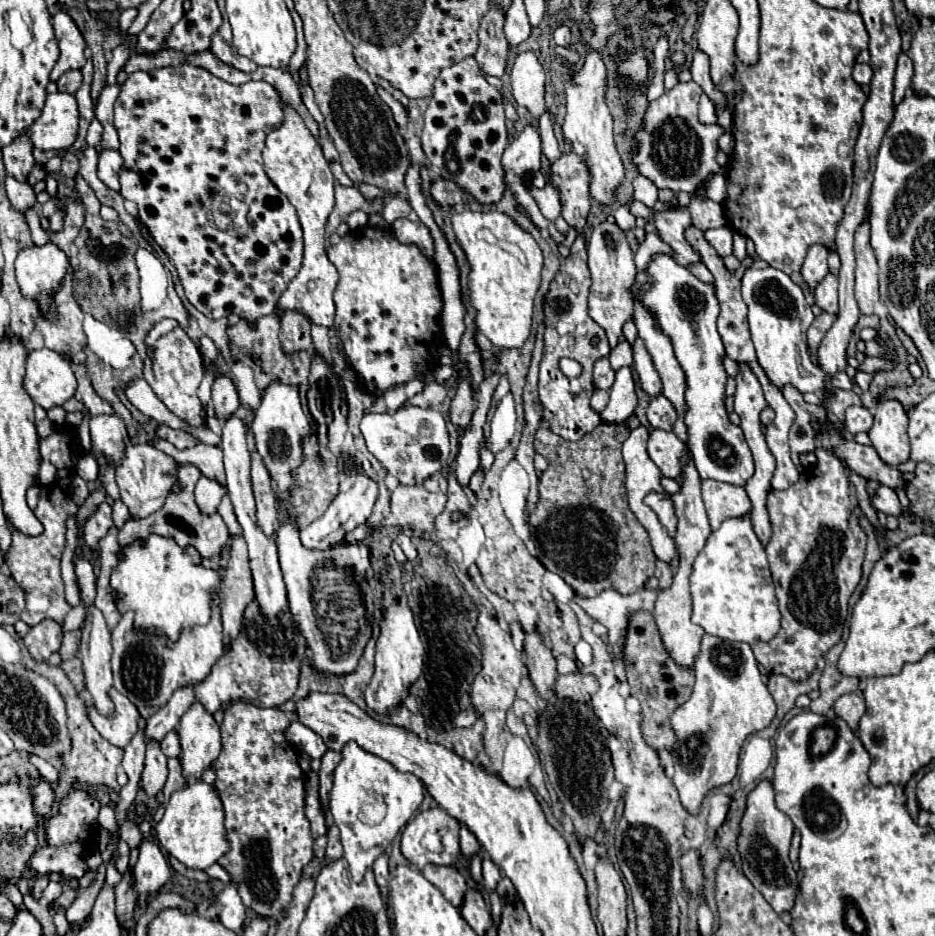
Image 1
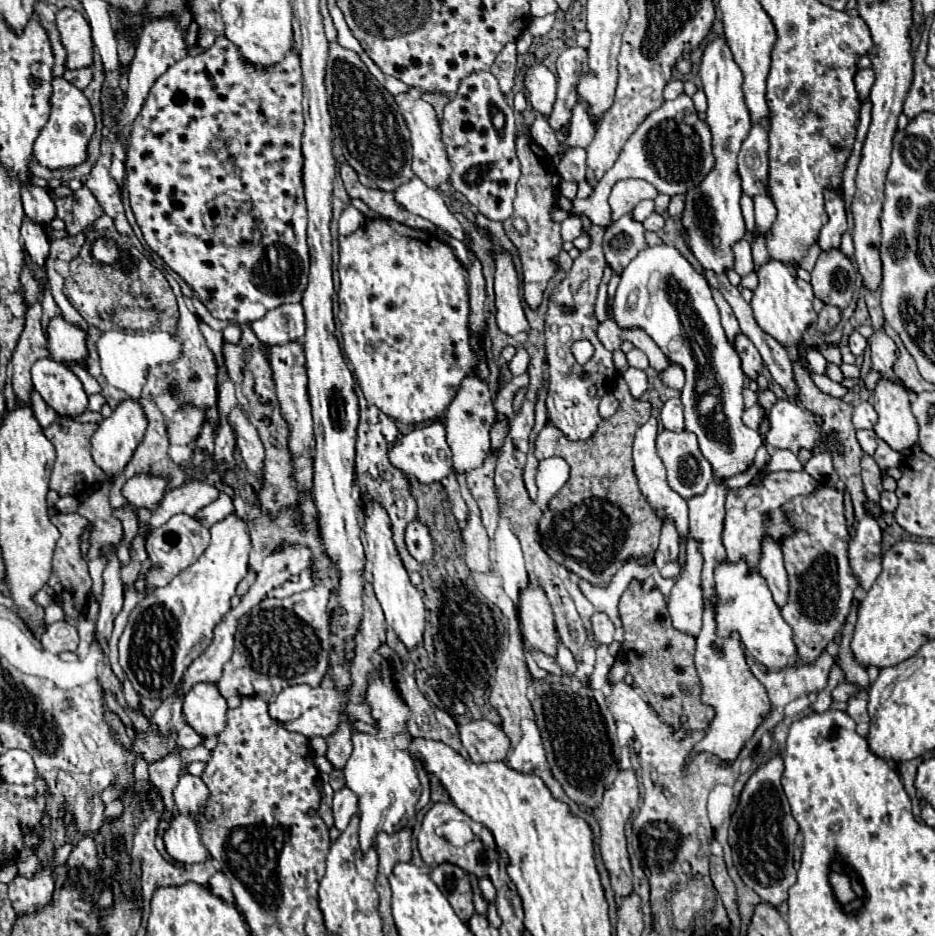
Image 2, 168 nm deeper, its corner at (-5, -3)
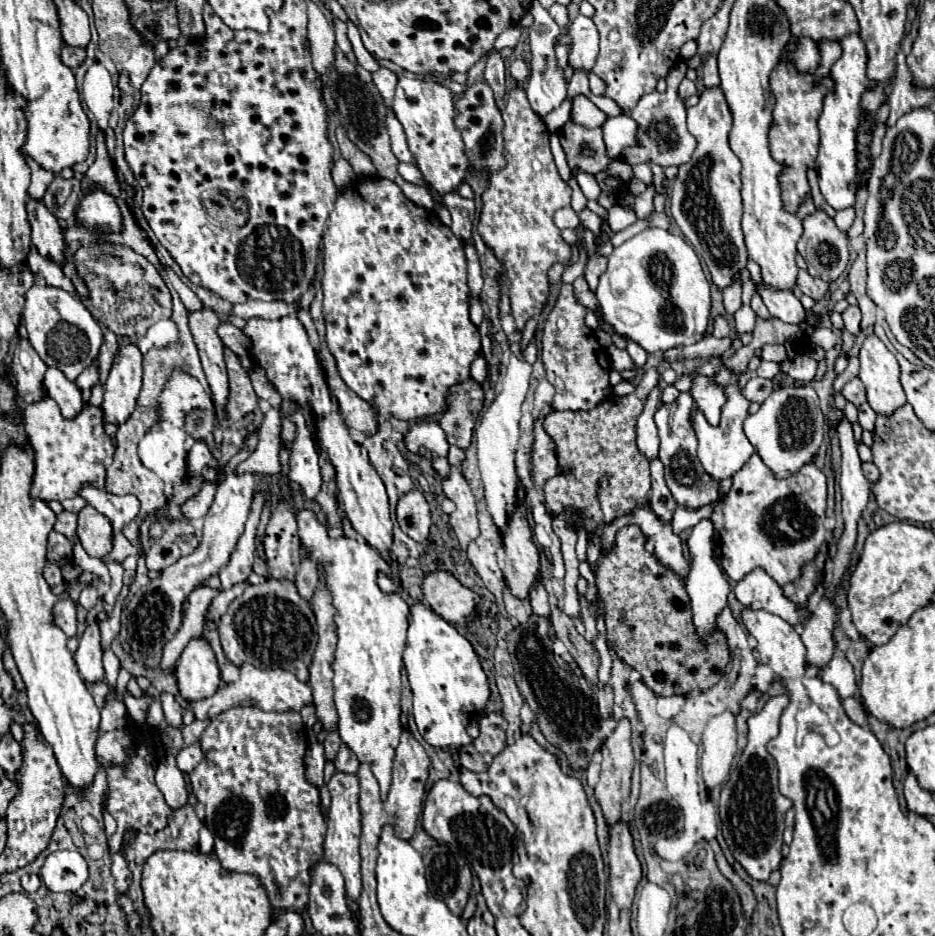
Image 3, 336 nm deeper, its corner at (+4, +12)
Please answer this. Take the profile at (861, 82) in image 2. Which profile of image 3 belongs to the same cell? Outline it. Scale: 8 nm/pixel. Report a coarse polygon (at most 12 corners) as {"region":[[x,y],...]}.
{"region":[[839,40],[835,90],[819,116],[815,160],[827,204],[855,204],[855,130],[861,122],[865,44]]}

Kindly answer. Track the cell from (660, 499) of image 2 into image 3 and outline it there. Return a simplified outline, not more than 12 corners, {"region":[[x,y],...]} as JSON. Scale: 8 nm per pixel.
{"region":[[659,388],[647,396],[637,418],[635,442],[639,452],[657,460],[659,436],[653,414],[659,404]]}

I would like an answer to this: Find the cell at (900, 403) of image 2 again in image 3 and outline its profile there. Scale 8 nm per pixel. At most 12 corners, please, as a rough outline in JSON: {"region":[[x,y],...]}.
{"region":[[875,334],[865,338],[859,378],[875,414],[907,404],[897,358]]}

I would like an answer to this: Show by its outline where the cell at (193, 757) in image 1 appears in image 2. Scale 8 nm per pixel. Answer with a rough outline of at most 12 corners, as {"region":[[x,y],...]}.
{"region":[[216,683],[184,697],[186,723],[204,739],[222,733],[226,699]]}

